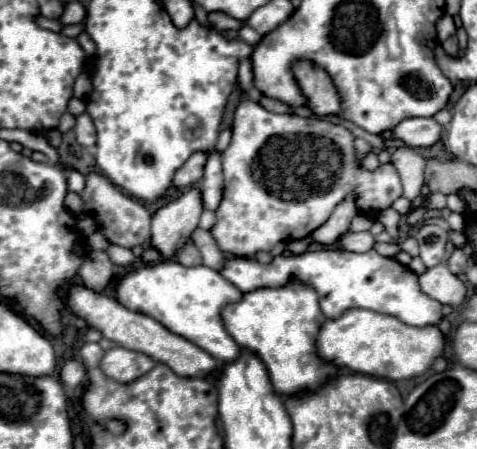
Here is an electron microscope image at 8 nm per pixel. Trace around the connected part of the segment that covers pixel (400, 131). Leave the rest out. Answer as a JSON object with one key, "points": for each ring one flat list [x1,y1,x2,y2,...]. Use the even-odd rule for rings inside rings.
{"points":[[404,119,394,127,394,137,404,141,408,147,432,147,440,135,442,135,442,125,436,123,434,119]]}

